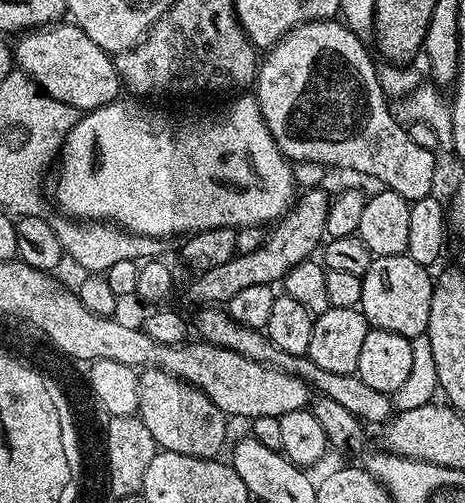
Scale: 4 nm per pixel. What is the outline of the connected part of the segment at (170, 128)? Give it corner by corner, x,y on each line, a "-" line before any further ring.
239,94
235,101
224,112
216,114
212,120
174,120
155,108
146,108
146,103
135,98
120,98
91,112
84,112
76,119
73,130
63,143
63,151
57,160
59,177
55,180
55,200
64,217
80,222
106,222
133,236
154,236
156,238
172,238
171,236
186,237
192,232
213,230
214,228
248,228
251,224
260,226
270,225
287,215
297,196
295,173
283,151
273,142
273,134
269,134
269,126
265,126
265,118
261,114
259,104
254,95

